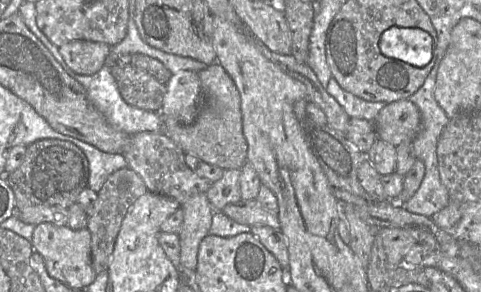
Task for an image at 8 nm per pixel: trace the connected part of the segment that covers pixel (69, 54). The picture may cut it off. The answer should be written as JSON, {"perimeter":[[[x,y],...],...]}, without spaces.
{"perimeter":[[[76,40],[58,47],[67,66],[76,74],[90,76],[107,62],[111,47],[99,42]]]}

